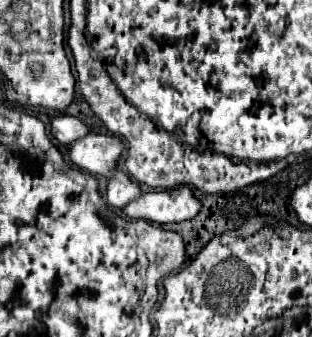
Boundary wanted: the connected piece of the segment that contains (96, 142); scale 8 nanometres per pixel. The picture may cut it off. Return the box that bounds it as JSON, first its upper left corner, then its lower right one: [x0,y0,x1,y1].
[66,134,122,176]

